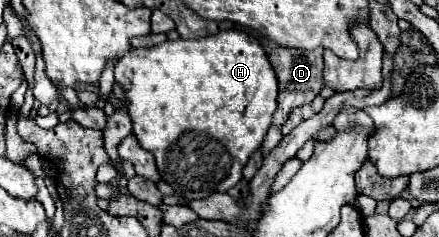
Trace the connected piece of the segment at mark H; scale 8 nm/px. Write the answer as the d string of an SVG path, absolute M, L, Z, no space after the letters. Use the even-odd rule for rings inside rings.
M219 31L217 35L209 35L209 37L203 37L203 39L177 39L177 41L165 41L157 47L151 47L151 49L133 49L131 53L123 55L117 63L115 63L115 81L125 89L125 97L127 97L127 107L129 107L129 117L133 121L133 133L139 141L139 145L147 151L151 151L155 155L155 161L157 161L157 169L159 169L159 175L163 181L167 181L177 195L181 197L187 197L187 199L205 199L209 197L211 193L217 193L217 191L229 191L231 187L235 187L243 175L243 167L245 163L249 161L249 157L261 147L269 127L271 127L271 119L273 119L273 113L275 113L275 101L277 101L277 79L275 79L275 73L267 61L267 55L263 51L263 47L259 45L259 41L243 31Z

